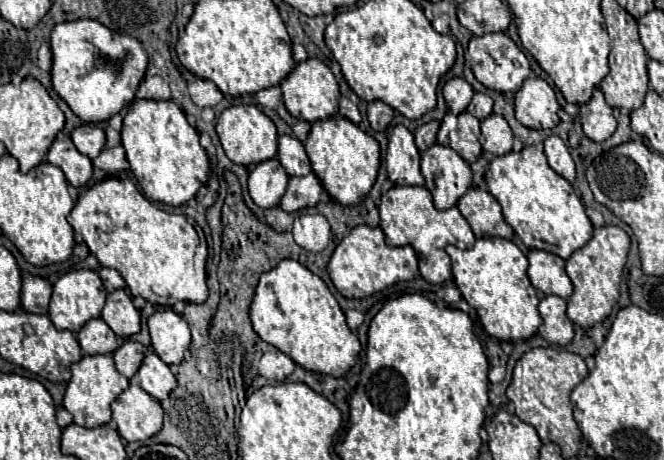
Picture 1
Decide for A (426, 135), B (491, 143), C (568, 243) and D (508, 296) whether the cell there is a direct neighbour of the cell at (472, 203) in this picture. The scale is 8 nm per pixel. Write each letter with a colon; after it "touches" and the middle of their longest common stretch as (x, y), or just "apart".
A: apart
B: apart
C: touches (501, 210)
D: touches (495, 236)

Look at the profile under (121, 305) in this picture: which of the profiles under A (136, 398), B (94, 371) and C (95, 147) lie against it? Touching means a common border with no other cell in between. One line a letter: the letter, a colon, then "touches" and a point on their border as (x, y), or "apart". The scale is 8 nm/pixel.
A: apart
B: apart
C: apart

